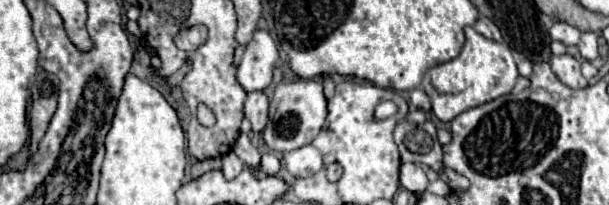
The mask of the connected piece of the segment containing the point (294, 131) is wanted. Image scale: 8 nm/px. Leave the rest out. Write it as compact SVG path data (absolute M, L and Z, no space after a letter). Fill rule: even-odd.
M294 80L294 82L280 82L274 90L274 98L270 100L270 118L262 132L266 146L272 152L290 152L300 146L310 144L326 118L326 98L322 94L320 80Z

